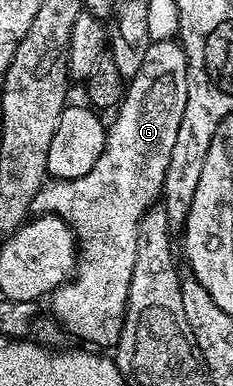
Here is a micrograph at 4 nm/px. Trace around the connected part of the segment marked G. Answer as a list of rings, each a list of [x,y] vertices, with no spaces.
[[[159,39],[150,42],[147,57],[139,73],[128,80],[124,96],[112,116],[105,132],[103,153],[99,161],[91,165],[91,173],[74,179],[50,178],[35,193],[32,210],[41,215],[58,215],[79,237],[77,269],[72,279],[57,288],[51,296],[52,318],[66,332],[86,339],[86,344],[97,349],[116,348],[119,333],[123,329],[127,309],[127,289],[131,289],[131,271],[135,265],[135,251],[139,241],[139,225],[143,217],[161,199],[167,165],[175,146],[175,133],[179,133],[179,121],[183,121],[183,109],[187,109],[187,57],[180,42]]]

